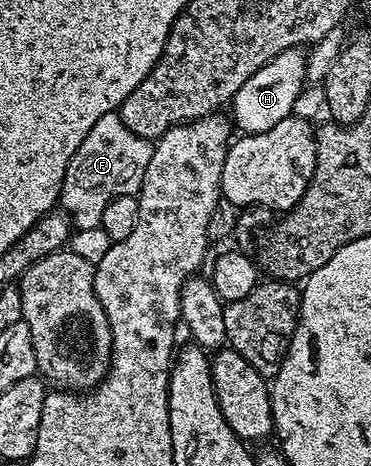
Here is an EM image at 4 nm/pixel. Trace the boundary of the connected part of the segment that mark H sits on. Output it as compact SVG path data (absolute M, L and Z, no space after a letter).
M288 48L243 82L243 86L233 95L229 104L232 123L236 129L238 126L240 133L265 133L283 118L292 115L294 104L307 84L306 62L307 56L302 49Z

